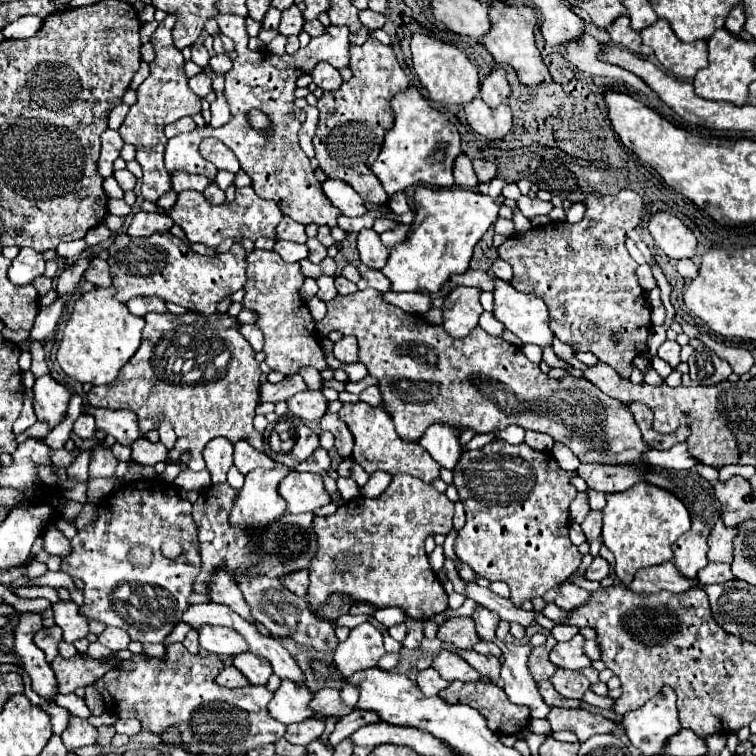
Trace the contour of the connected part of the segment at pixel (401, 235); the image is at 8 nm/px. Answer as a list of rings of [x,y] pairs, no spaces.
[[[398,226],[396,230],[388,230],[380,234],[380,240],[384,242],[386,248],[392,248],[394,244],[400,244],[402,240],[406,240],[406,234],[408,234],[408,226]]]

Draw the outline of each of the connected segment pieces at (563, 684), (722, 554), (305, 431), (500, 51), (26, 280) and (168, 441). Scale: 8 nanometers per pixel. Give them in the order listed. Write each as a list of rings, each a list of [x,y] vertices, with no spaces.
[[[558,670],[550,682],[564,698],[582,698],[584,692],[590,688],[588,678],[578,670]]]
[[[718,520],[708,536],[708,560],[710,562],[732,562],[732,538],[734,528],[726,528],[726,524],[722,520]]]
[[[296,424],[296,442],[292,446],[290,452],[272,452],[266,446],[266,454],[274,460],[274,462],[282,462],[290,468],[294,468],[298,462],[306,460],[316,448],[320,446],[320,438],[314,430],[310,430],[306,424]]]
[[[504,6],[504,10],[498,14],[498,10],[490,8],[490,22],[492,28],[484,38],[484,46],[494,56],[498,64],[508,64],[516,70],[520,82],[524,86],[538,86],[548,78],[548,66],[542,62],[540,50],[534,42],[534,28],[538,26],[538,12],[534,12],[532,6]]]
[[[22,248],[8,268],[8,280],[14,282],[14,286],[32,284],[42,274],[44,274],[42,254],[34,252],[32,248]]]
[[[164,422],[164,424],[158,428],[158,432],[160,432],[160,442],[162,442],[168,450],[176,446],[178,436],[174,434],[174,430],[172,430],[172,426],[170,426],[170,424],[166,424],[166,422]]]

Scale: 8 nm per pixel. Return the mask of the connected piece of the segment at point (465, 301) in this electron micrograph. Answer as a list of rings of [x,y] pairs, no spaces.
[[[456,286],[444,296],[442,326],[452,338],[464,338],[478,326],[478,318],[484,312],[480,294],[482,290],[478,288]]]

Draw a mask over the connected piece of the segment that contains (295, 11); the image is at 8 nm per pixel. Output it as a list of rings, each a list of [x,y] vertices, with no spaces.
[[[292,4],[290,8],[286,8],[282,12],[282,20],[280,20],[278,32],[284,34],[284,36],[292,36],[292,34],[300,34],[302,26],[304,26],[302,12],[300,12],[300,8],[296,4]]]

